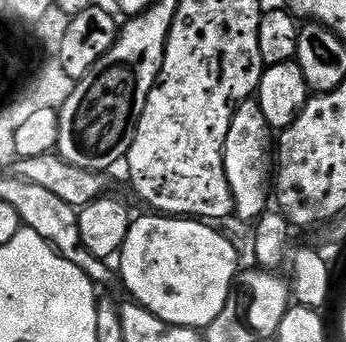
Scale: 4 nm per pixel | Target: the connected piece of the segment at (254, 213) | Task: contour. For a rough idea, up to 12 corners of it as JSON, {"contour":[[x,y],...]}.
{"contour":[[255,98],[224,142],[235,218],[270,207],[274,128]]}

